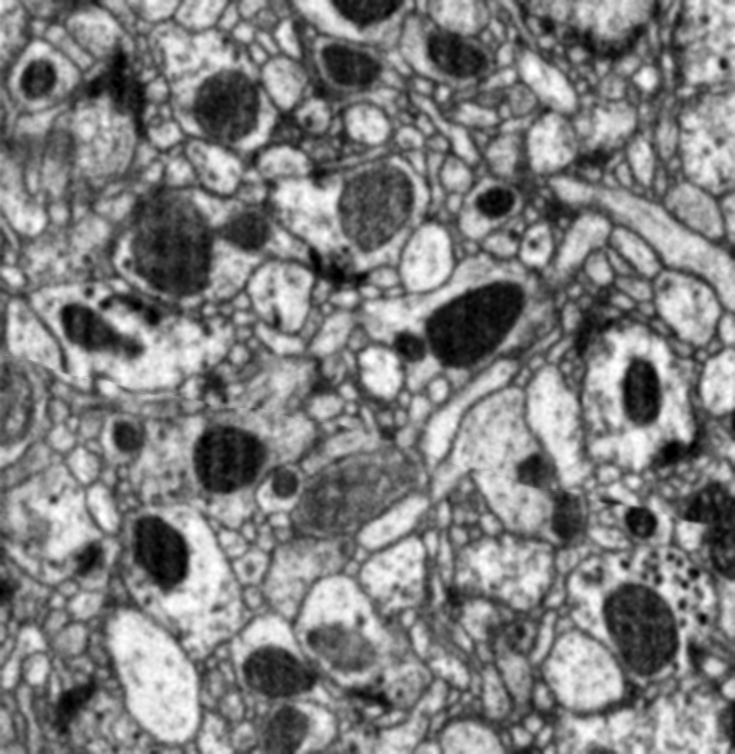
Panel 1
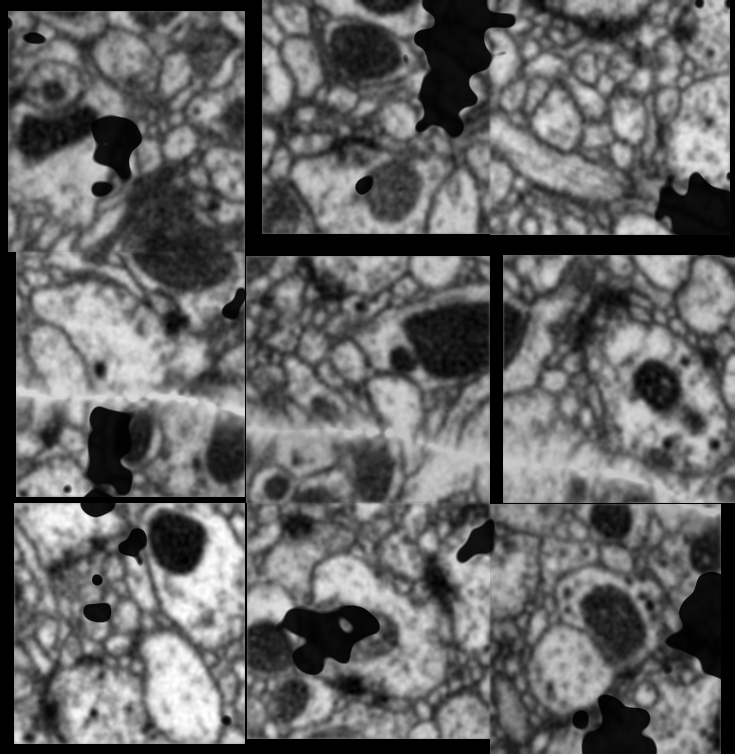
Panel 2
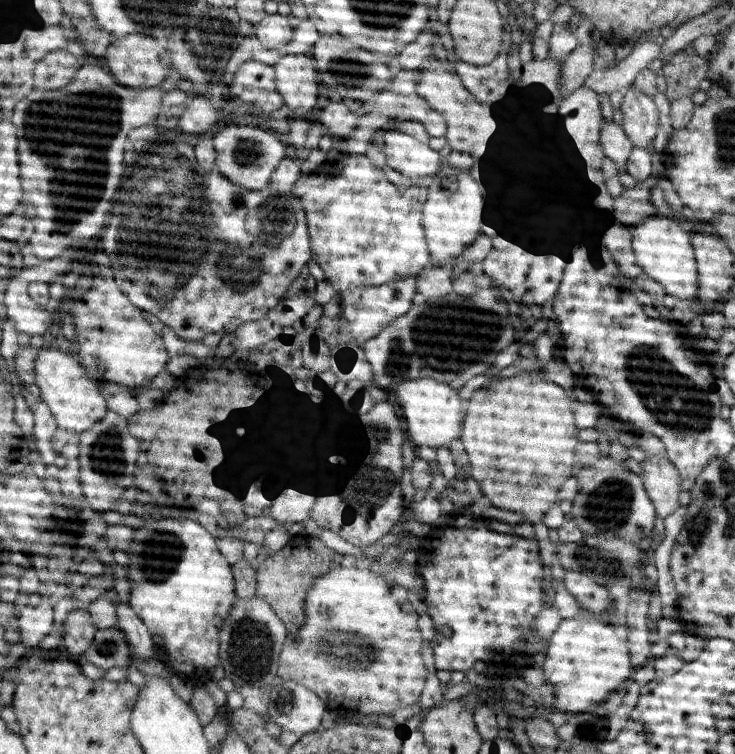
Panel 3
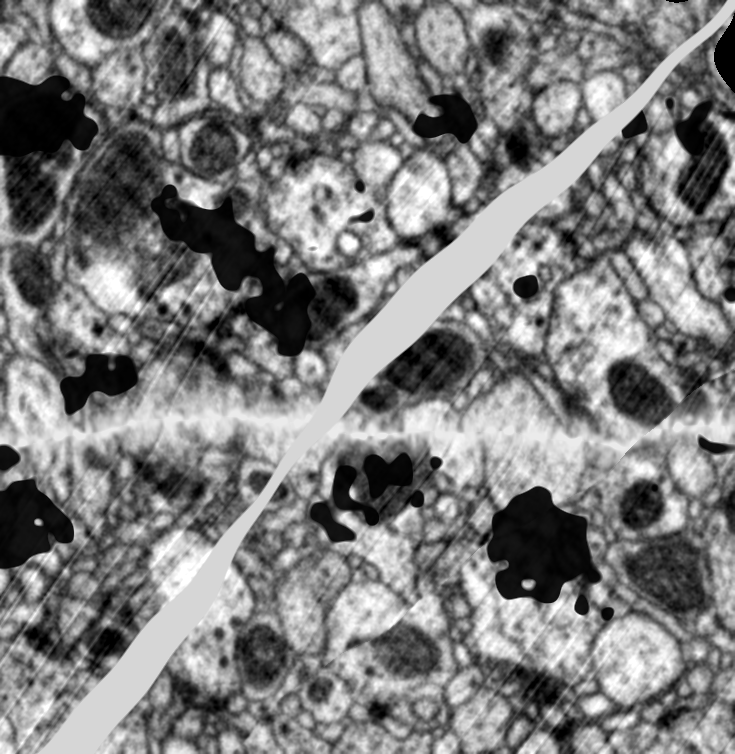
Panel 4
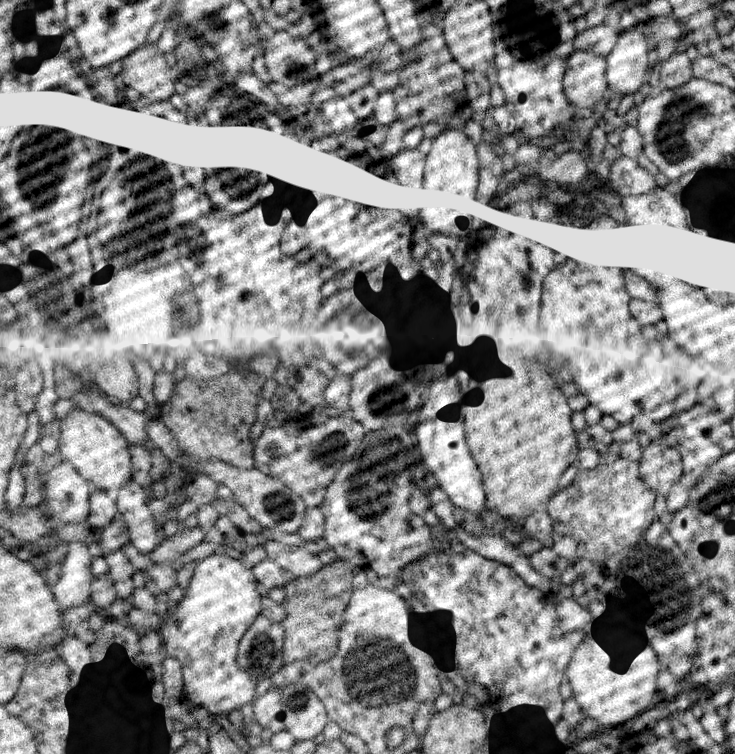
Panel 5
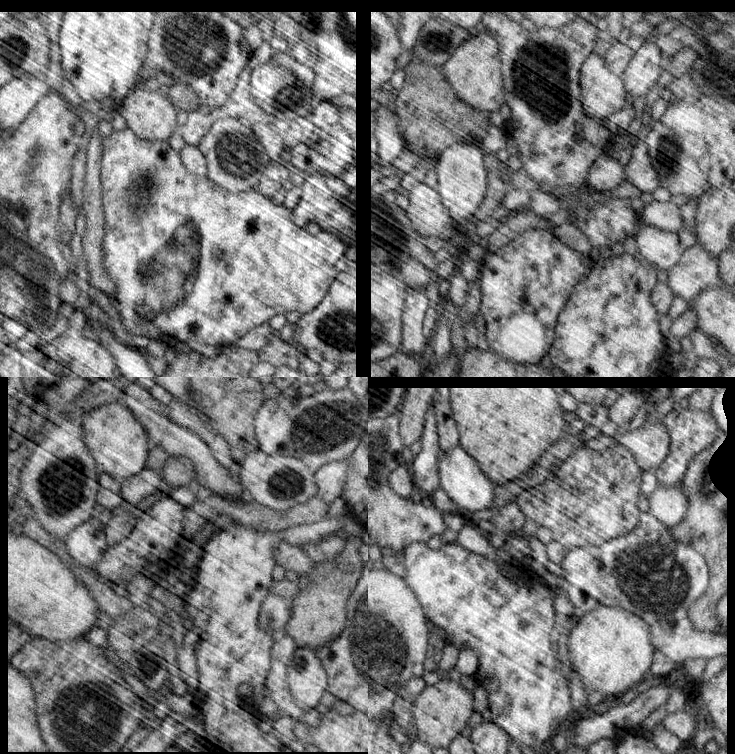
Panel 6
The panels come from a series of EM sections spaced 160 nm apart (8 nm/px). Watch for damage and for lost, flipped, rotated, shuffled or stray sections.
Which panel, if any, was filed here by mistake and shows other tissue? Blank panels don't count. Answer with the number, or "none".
none

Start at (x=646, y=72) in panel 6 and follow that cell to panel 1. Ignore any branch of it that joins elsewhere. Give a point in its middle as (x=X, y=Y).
(x=641, y=154)

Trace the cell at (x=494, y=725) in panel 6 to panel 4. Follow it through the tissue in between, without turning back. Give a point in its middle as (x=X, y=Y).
(x=542, y=753)

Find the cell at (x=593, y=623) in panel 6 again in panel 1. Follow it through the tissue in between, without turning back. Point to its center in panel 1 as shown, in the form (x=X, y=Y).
(x=587, y=678)

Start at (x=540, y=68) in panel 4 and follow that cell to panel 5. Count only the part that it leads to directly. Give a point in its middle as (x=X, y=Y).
(x=598, y=40)

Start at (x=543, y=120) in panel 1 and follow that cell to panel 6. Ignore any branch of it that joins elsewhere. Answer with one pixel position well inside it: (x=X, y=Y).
(x=603, y=93)

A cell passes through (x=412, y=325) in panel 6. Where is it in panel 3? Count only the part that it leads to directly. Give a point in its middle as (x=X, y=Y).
(x=364, y=231)

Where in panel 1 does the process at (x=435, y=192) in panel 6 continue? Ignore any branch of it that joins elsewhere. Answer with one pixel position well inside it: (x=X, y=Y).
(x=369, y=125)

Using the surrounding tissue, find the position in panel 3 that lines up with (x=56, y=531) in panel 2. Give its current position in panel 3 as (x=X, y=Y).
(x=32, y=540)

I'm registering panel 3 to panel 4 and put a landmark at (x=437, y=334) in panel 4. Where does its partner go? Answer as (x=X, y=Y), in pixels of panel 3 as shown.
(x=441, y=310)

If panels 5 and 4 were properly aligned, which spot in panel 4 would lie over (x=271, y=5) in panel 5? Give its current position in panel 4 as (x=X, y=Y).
(x=242, y=17)

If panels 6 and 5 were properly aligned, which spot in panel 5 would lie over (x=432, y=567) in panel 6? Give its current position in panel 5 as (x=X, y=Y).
(x=442, y=584)

